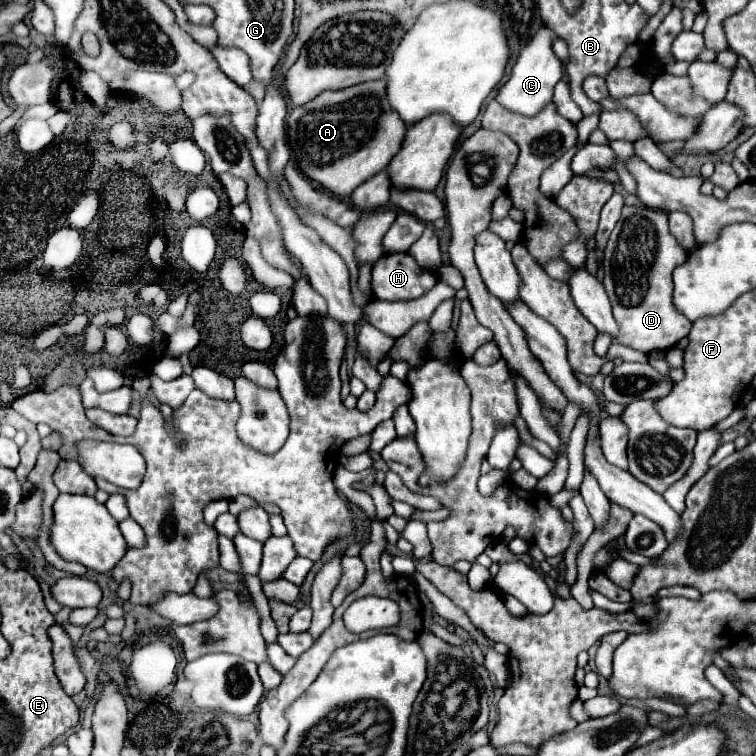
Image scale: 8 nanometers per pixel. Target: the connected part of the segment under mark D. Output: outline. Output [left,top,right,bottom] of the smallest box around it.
[602,207,692,355]

